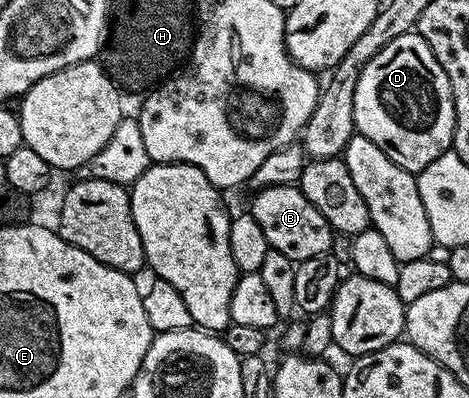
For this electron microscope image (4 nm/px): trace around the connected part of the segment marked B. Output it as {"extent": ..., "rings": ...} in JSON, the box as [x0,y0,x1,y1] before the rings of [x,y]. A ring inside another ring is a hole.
{"extent":[250,184,333,263],"rings":[[[299,184],[271,185],[255,190],[253,197],[256,198],[250,206],[252,217],[258,219],[269,246],[286,255],[288,260],[299,263],[306,259],[314,259],[314,255],[322,255],[333,248],[332,228],[326,223],[326,219],[322,219],[322,211],[318,211],[318,207],[314,207],[310,199],[306,199]]]}

